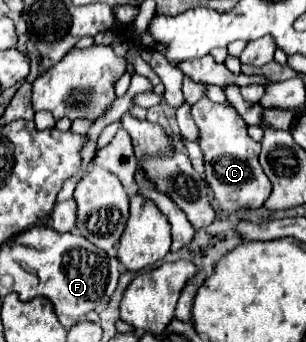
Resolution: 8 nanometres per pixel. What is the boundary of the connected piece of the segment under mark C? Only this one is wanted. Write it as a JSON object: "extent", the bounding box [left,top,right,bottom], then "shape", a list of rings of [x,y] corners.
{"extent":[192,96,270,212],"shape":[[[202,96],[192,106],[192,118],[200,130],[198,144],[204,154],[206,180],[218,206],[226,212],[234,212],[238,208],[260,208],[270,196],[270,180],[258,162],[260,144],[248,136],[242,116],[228,102],[214,104]]]}

